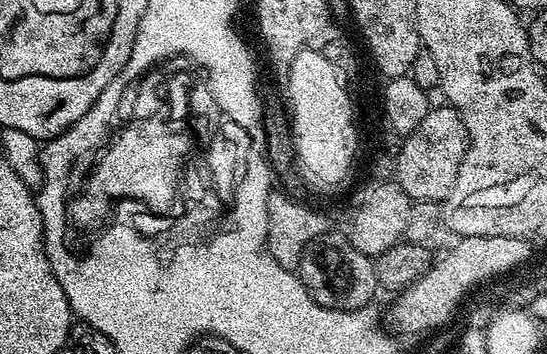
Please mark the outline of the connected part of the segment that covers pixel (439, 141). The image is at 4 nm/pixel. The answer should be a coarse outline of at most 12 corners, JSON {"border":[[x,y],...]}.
{"border":[[432,106],[402,140],[410,200],[444,202],[469,148],[461,114]]}

